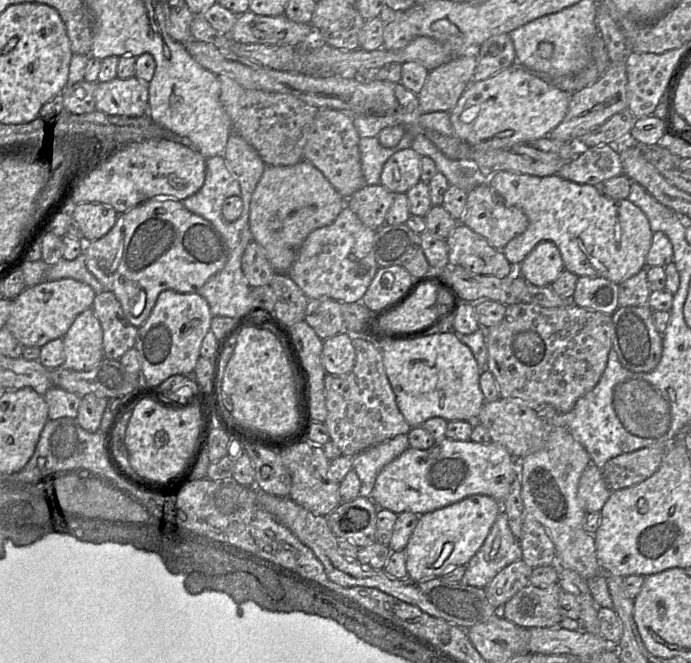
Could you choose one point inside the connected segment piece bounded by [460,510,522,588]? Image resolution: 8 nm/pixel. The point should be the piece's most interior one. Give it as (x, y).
(501, 548)

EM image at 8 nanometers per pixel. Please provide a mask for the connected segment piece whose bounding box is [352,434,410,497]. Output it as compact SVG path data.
M400 434L355 455L352 458L352 464L353 470L362 482L360 495L370 497L372 486L380 470L408 447L410 447L408 435Z

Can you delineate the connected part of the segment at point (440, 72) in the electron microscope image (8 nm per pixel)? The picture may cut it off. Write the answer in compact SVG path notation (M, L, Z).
M469 51L429 71L418 94L422 113L450 112L470 85L476 67L476 52Z

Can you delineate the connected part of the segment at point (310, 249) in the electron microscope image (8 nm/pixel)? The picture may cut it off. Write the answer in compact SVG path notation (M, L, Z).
M345 205L329 225L312 231L298 250L288 276L308 299L330 298L342 303L362 302L379 266L374 253L375 230L365 226Z

